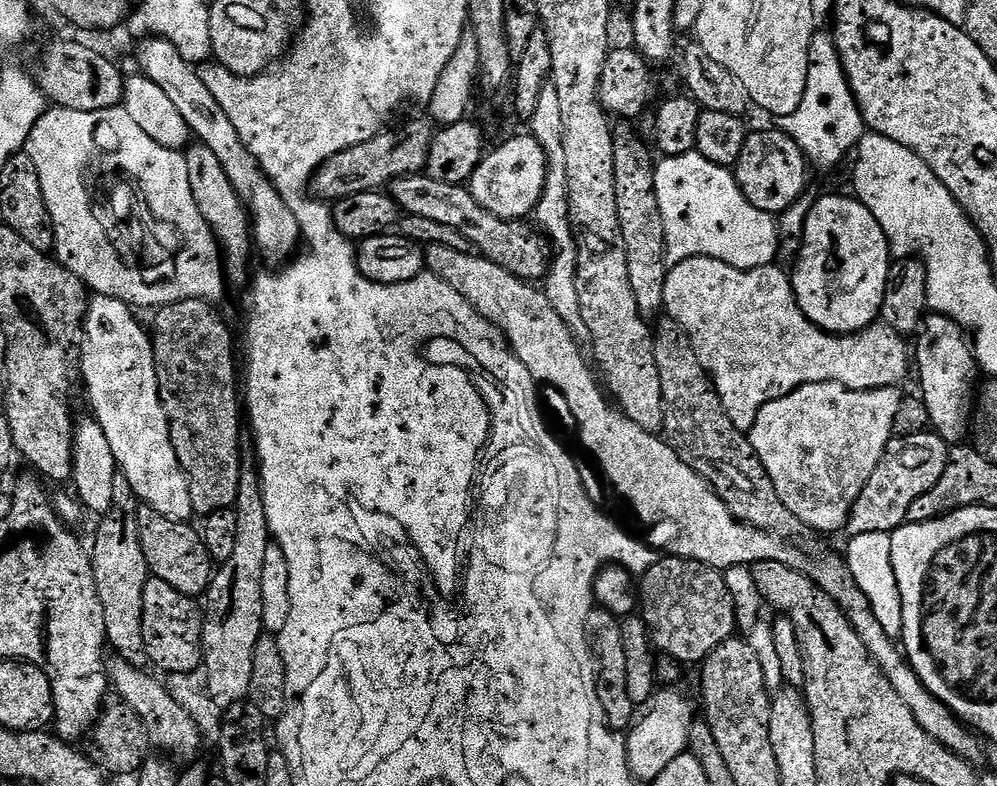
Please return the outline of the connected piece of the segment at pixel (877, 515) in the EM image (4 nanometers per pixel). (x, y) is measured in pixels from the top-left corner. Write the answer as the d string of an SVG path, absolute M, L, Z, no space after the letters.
M932 430L893 438L886 446L874 474L870 474L866 486L862 486L862 494L858 494L848 512L847 535L891 534L901 528L908 519L914 498L922 498L922 494L926 494L926 490L931 490L938 483L938 478L942 478L942 470L946 470L948 465L949 451L949 444Z

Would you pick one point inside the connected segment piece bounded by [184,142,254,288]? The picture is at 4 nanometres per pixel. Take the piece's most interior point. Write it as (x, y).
(220, 205)

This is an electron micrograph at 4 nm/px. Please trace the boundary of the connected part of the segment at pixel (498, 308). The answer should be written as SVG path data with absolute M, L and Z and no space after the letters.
M441 244L427 245L424 262L431 275L454 286L454 290L458 290L458 294L462 294L462 298L466 298L470 306L482 314L482 318L489 320L506 337L512 352L520 359L522 366L530 370L533 380L541 385L549 384L554 391L560 392L569 414L580 427L580 440L585 450L600 463L605 478L632 507L633 514L644 524L676 524L680 533L671 548L675 555L721 570L771 562L809 576L823 592L834 598L834 602L846 614L858 638L862 638L866 650L870 650L876 665L886 674L890 686L898 690L902 702L906 702L914 718L918 718L918 726L922 726L930 738L942 742L942 746L969 760L972 765L979 765L979 760L981 763L981 741L916 677L915 670L906 662L897 641L891 640L882 630L878 618L874 618L870 602L866 602L866 594L858 590L858 582L854 582L843 555L824 556L821 560L815 560L799 552L792 545L795 543L736 520L715 489L690 466L686 466L664 438L655 432L642 430L642 426L630 422L630 418L626 418L619 408L610 406L609 397L598 383L593 365L584 361L572 337L575 336L573 329L560 317L558 310L550 306L539 287L519 280L493 260L471 251L459 252Z

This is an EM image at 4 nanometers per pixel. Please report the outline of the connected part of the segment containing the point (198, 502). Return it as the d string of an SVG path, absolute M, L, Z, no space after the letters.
M186 300L161 307L155 313L150 324L150 335L152 337L152 349L154 350L154 362L156 363L156 373L158 374L158 390L166 410L166 418L170 426L170 442L174 446L174 454L178 454L178 462L188 479L190 486L190 502L193 513L197 517L204 517L206 514L214 514L214 510L233 507L238 494L238 478L240 477L240 424L242 428L242 396L238 391L238 356L232 353L232 332L224 325L224 320L215 312L213 305L206 300Z

